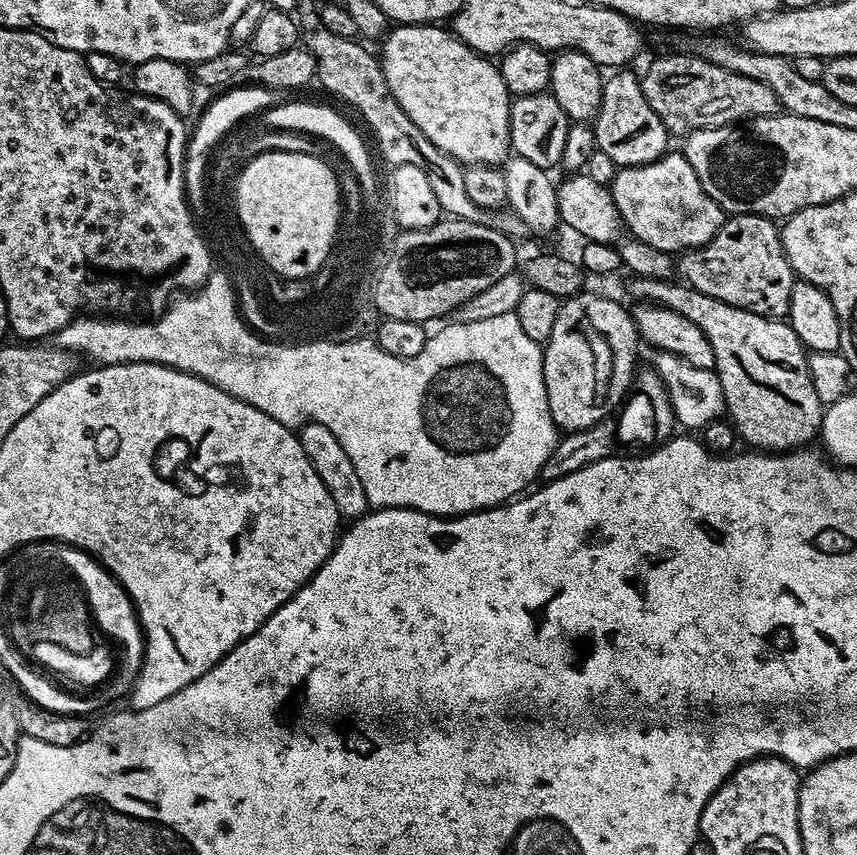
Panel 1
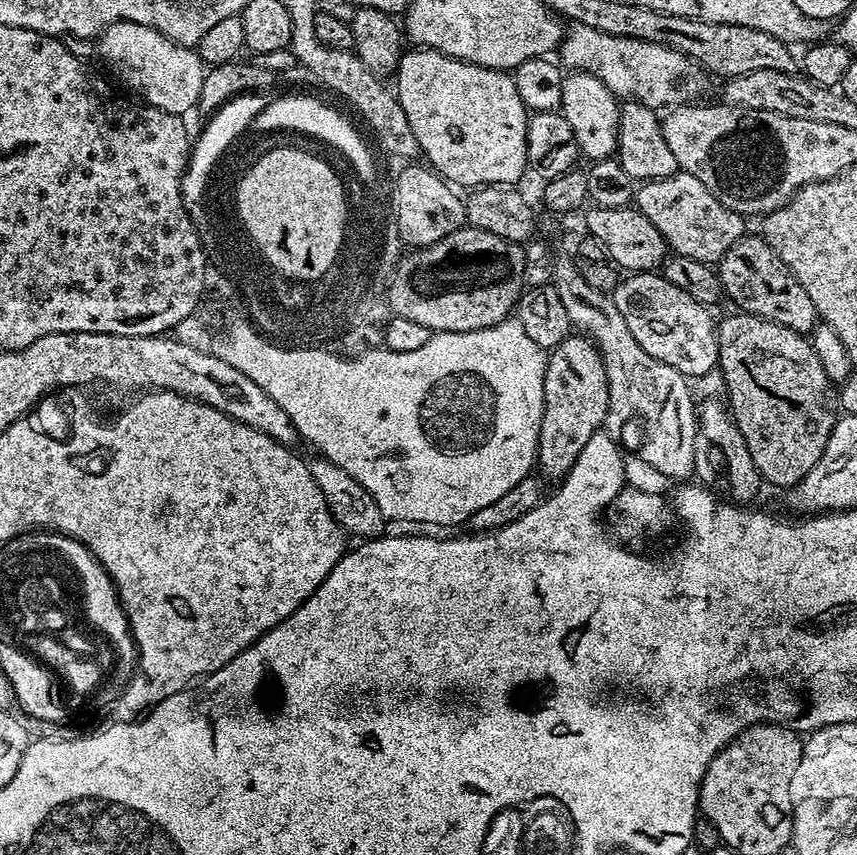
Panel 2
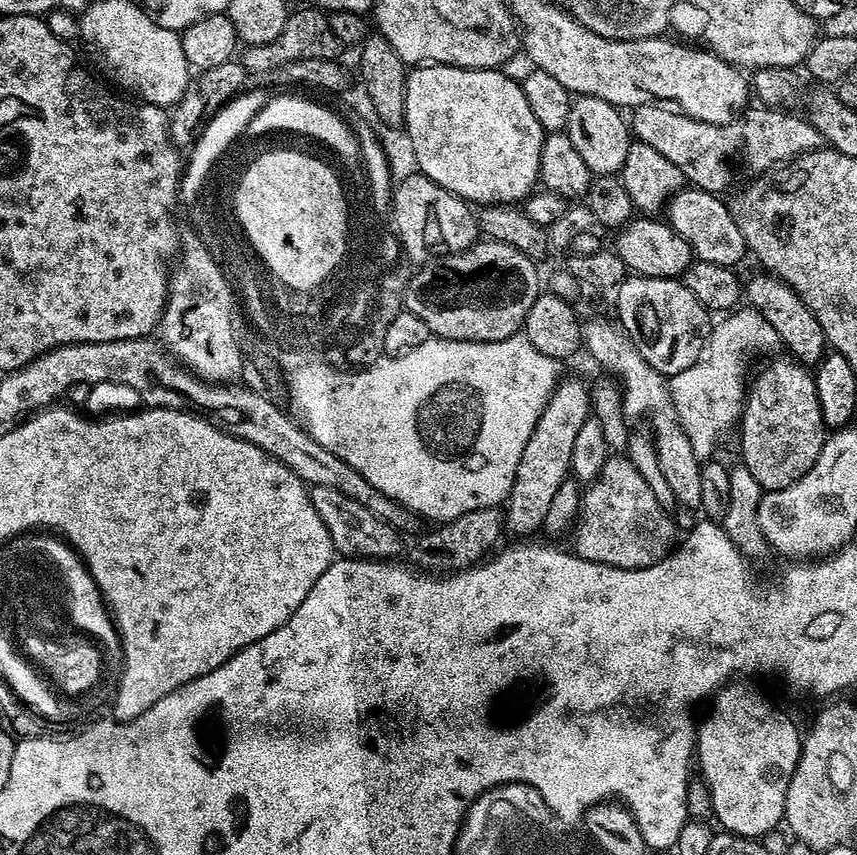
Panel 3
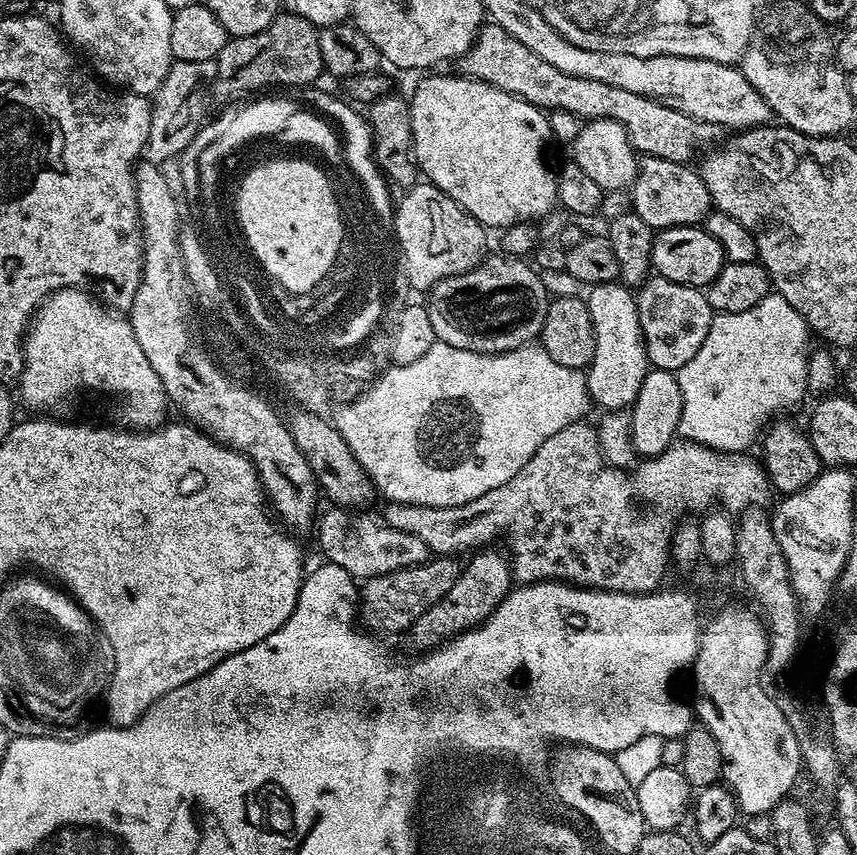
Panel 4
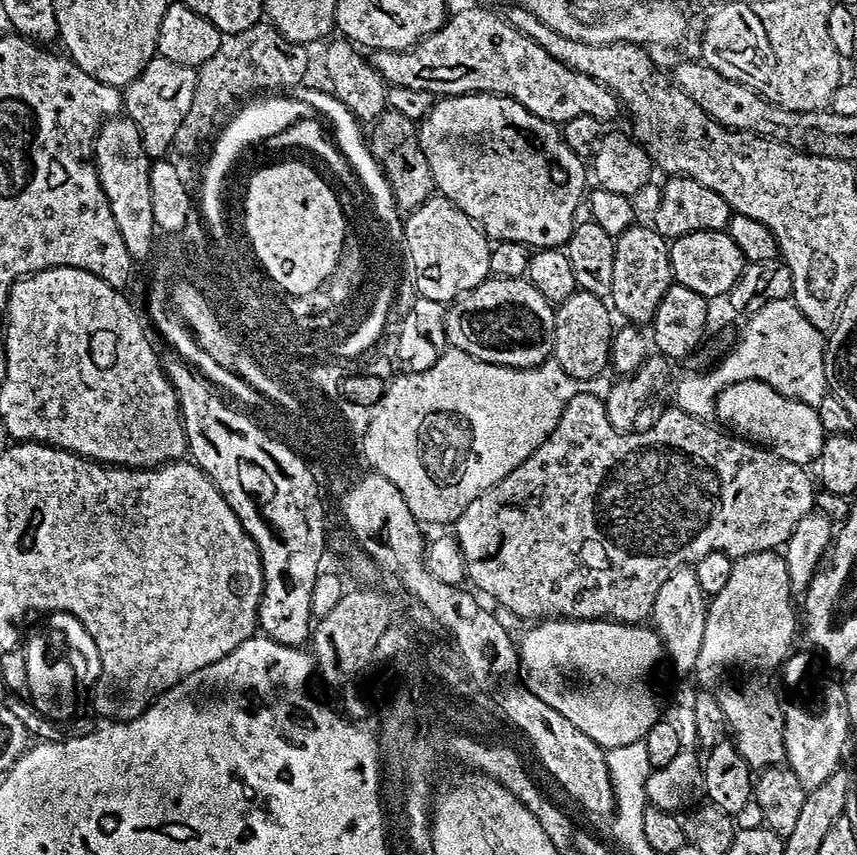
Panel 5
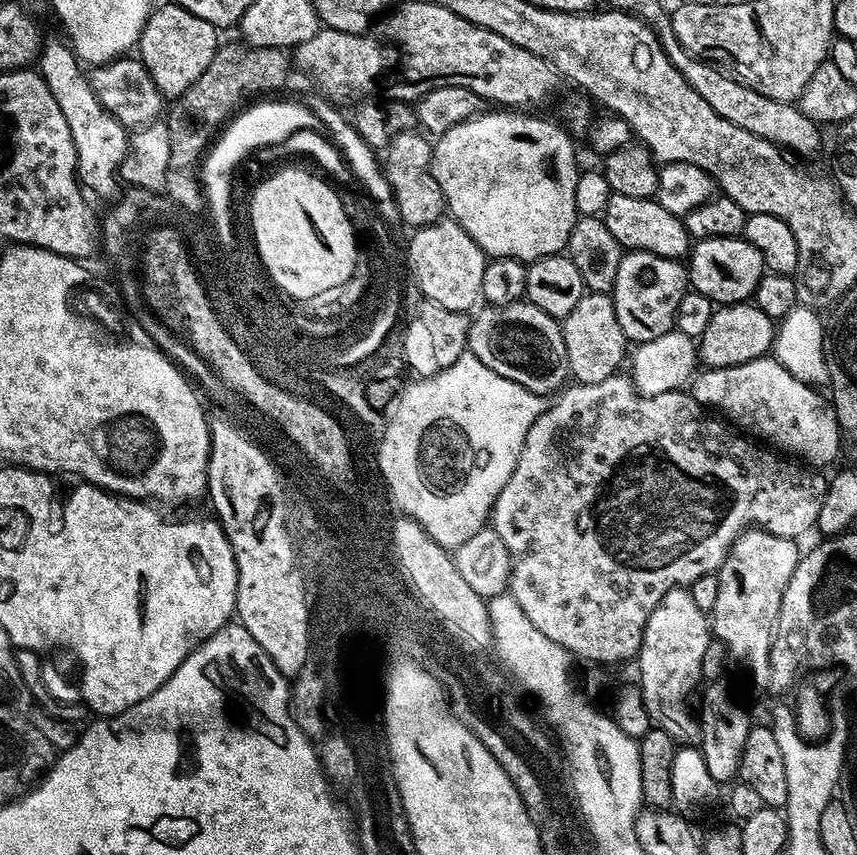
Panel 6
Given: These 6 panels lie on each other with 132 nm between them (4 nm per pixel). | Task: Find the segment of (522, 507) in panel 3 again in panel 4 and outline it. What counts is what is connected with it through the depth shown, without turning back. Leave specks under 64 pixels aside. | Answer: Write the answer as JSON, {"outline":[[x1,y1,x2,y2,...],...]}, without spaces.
{"outline":[[488,546,469,555,468,565,464,564,459,569,457,580,449,592,413,622,410,635,420,650,431,650,451,640,453,636,483,624,489,614,496,611,496,607,508,597,514,587,512,565,509,557,501,552,496,546]]}

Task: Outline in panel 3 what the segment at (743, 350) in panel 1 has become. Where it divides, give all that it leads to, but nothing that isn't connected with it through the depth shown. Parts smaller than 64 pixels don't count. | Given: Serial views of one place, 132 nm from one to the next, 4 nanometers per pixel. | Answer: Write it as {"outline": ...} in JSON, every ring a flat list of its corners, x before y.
{"outline":[[786,358,772,361,751,379,740,419,741,461,765,492,784,489,805,475,826,439,815,377,799,361]]}

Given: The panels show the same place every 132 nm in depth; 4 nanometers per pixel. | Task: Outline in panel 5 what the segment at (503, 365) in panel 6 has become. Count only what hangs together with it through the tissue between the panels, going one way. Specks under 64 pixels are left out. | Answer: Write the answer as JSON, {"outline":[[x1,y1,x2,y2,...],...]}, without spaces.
{"outline":[[492,276,447,305,444,329,451,347,482,362,533,368,552,355,555,317,553,305,534,290,527,278]]}

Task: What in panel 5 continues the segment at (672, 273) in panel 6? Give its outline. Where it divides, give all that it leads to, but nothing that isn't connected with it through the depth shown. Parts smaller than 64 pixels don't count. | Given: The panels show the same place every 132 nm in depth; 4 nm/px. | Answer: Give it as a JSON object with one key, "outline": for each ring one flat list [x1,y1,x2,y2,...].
{"outline":[[644,222,633,223,632,227,615,237,614,286,610,297,611,307,617,317,625,316,625,321,636,326,647,325,662,302,662,294,674,283,670,266,670,244,662,234]]}

